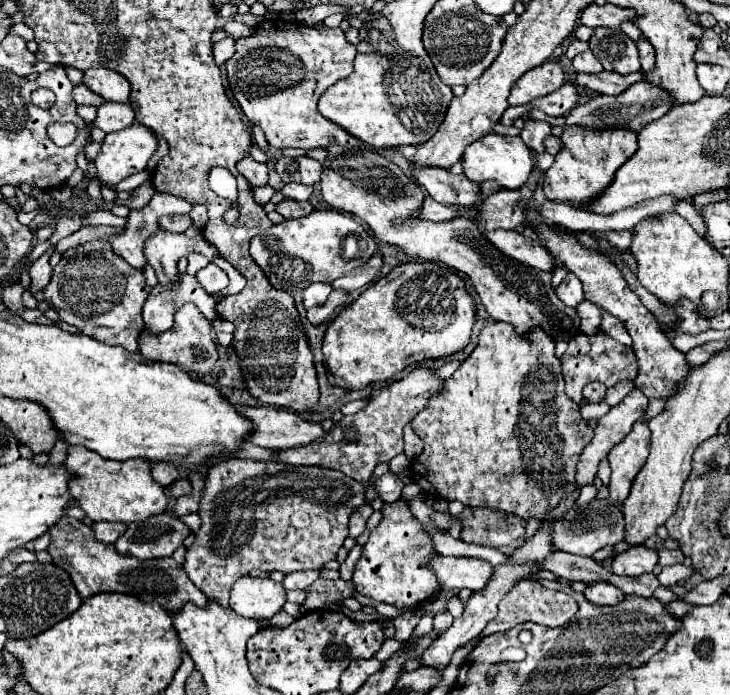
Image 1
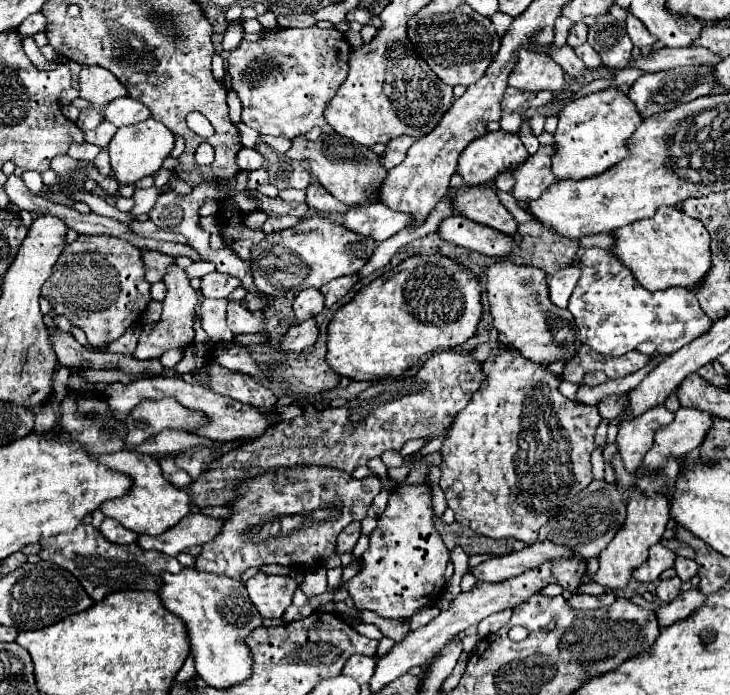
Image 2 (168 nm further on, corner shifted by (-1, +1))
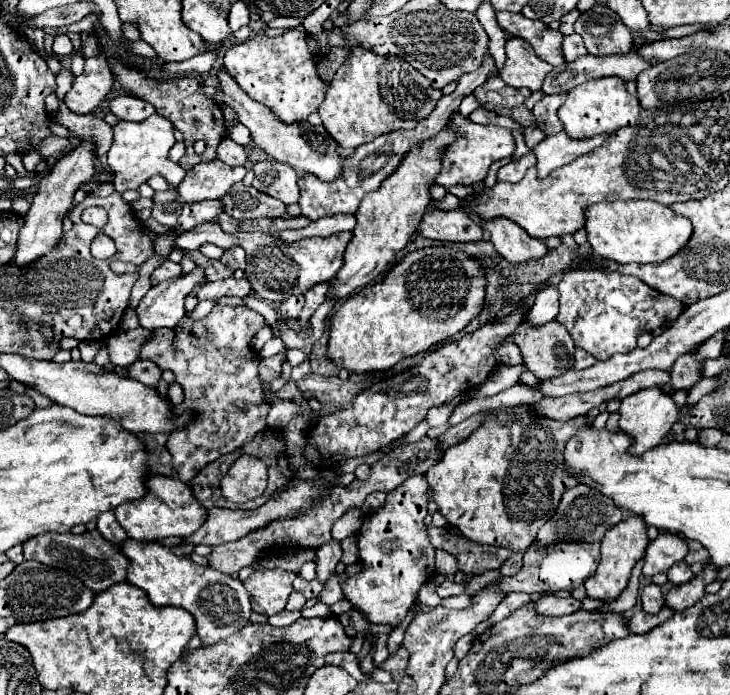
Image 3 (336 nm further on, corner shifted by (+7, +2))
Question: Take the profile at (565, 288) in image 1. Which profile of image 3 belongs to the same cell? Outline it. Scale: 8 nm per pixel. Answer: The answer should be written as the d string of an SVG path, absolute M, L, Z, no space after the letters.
M546 286L538 292L534 308L528 314L530 326L544 326L552 322L558 314L558 290L556 286Z

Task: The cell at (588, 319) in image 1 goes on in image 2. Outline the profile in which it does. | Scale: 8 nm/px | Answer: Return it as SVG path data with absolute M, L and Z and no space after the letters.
M586 249L578 263L582 277L574 287L568 311L574 315L574 323L580 329L580 341L598 353L618 357L644 341L656 343L658 353L674 353L708 333L714 323L702 311L694 293L678 287L652 293L638 285L630 269L604 249Z

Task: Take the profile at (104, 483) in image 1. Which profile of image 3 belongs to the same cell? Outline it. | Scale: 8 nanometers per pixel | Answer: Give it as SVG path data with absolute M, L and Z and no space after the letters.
M152 476L148 480L148 494L142 500L134 500L130 504L122 504L122 508L116 508L114 514L118 516L118 522L126 530L128 538L134 540L160 540L168 536L188 538L192 536L206 520L208 510L194 498L188 484L184 484L178 478L168 476Z

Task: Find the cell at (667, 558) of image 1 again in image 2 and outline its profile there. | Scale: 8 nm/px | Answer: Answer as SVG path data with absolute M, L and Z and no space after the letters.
M676 557L674 561L674 569L676 569L676 575L682 579L682 581L688 581L692 575L696 575L696 561L694 559L686 559L686 557Z

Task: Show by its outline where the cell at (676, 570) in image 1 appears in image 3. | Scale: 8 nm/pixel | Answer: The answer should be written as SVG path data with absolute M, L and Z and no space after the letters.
M648 584L642 592L640 592L640 600L642 600L642 610L650 616L658 614L660 608L664 606L664 598L660 592L660 586L656 584Z

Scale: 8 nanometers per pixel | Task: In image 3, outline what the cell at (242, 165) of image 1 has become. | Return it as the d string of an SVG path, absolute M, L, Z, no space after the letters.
M224 138L220 144L218 144L218 158L222 162L226 162L228 166L244 166L246 162L246 152L240 144L236 144L234 140L230 138Z

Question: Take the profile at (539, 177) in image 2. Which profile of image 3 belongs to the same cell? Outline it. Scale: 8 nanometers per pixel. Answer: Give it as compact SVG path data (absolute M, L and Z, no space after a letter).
M564 130L554 134L554 136L546 136L532 152L536 154L536 166L538 166L538 174L540 178L548 176L554 168L560 168L572 160L576 160L582 154L588 154L592 150L596 150L598 146L602 146L602 142L608 138L610 134L604 136L594 136L594 138L586 138L586 140L574 140L570 138Z

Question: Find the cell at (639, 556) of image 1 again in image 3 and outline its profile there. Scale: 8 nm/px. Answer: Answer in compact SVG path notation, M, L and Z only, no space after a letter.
M660 534L654 542L650 542L644 556L644 576L654 576L658 572L666 572L672 564L684 560L688 554L688 544L676 534Z

